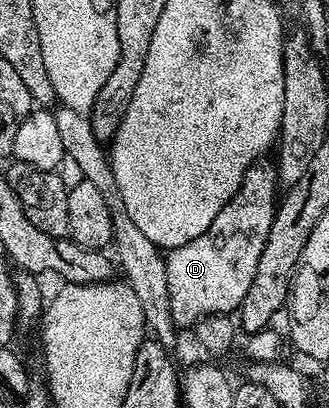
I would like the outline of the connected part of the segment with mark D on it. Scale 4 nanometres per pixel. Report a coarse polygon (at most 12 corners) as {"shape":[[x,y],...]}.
{"shape":[[251,165],[198,239],[167,250],[176,327],[235,314],[278,204]]}

